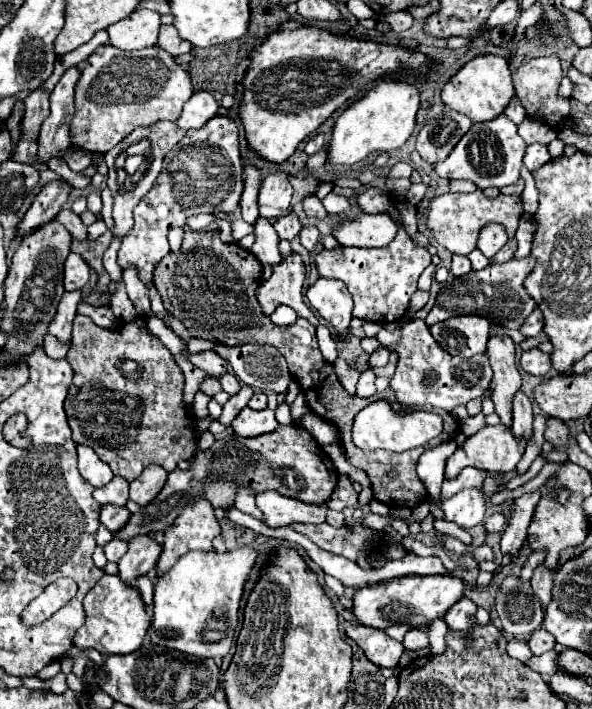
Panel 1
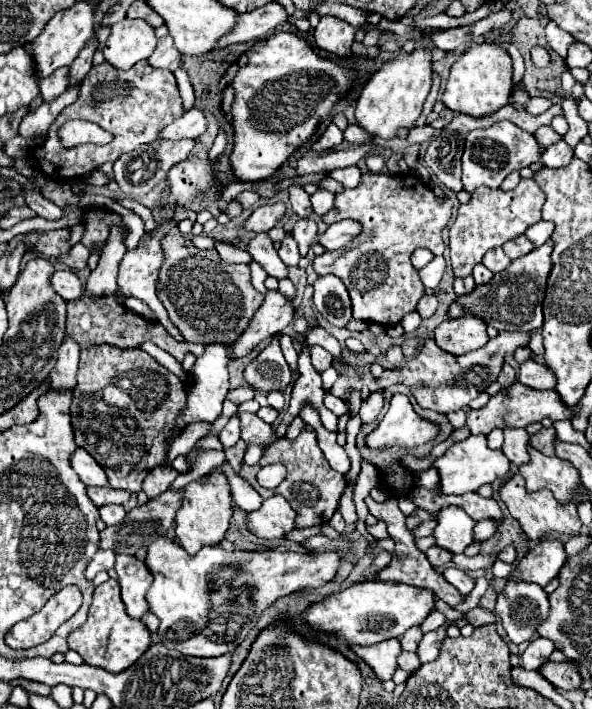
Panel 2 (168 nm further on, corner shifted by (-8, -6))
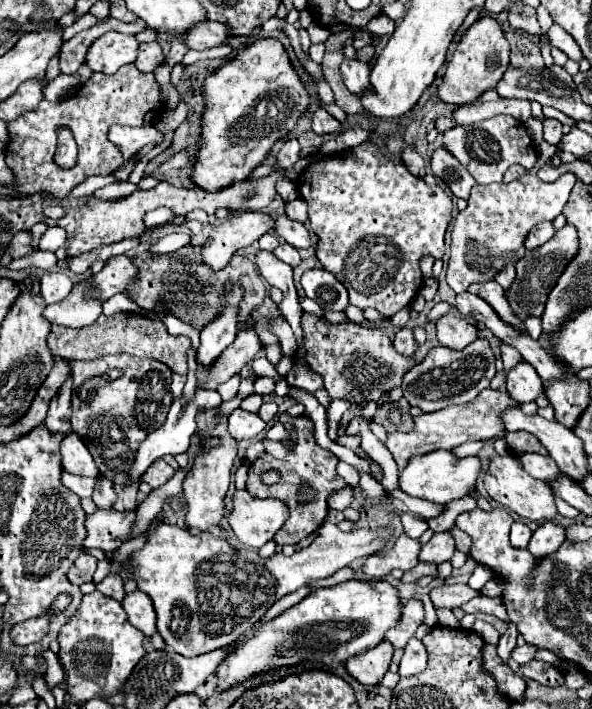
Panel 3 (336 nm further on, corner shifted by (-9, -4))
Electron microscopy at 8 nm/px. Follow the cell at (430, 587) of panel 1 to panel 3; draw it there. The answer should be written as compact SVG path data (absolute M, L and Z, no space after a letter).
M347 581L329 589L309 593L277 619L265 623L257 635L237 647L217 669L219 687L231 687L253 673L297 665L299 661L319 661L333 669L349 657L379 645L385 633L401 619L401 597L389 581Z

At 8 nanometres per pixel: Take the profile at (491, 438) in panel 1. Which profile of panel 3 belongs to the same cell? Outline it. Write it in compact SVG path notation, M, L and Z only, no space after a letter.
M433 451L429 455L409 459L409 465L399 473L399 487L413 497L421 497L433 503L449 503L467 495L481 473L479 457L457 457L453 451Z

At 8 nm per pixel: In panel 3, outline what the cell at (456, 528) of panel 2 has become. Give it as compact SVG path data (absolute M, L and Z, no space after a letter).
M451 531L435 533L423 547L421 547L421 559L419 561L431 561L431 563L443 563L453 557L455 551L455 539Z

